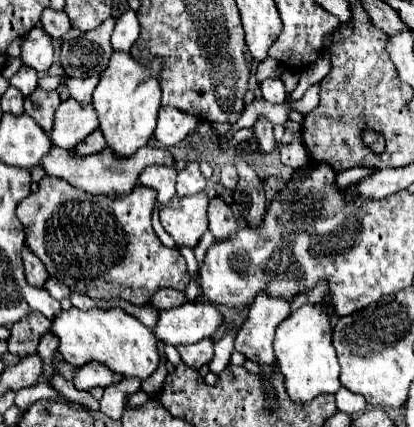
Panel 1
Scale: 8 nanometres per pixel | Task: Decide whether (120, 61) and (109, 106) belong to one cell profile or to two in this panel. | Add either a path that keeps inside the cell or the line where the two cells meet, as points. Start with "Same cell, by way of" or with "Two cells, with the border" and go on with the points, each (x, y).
Same cell, by way of (115, 85)

